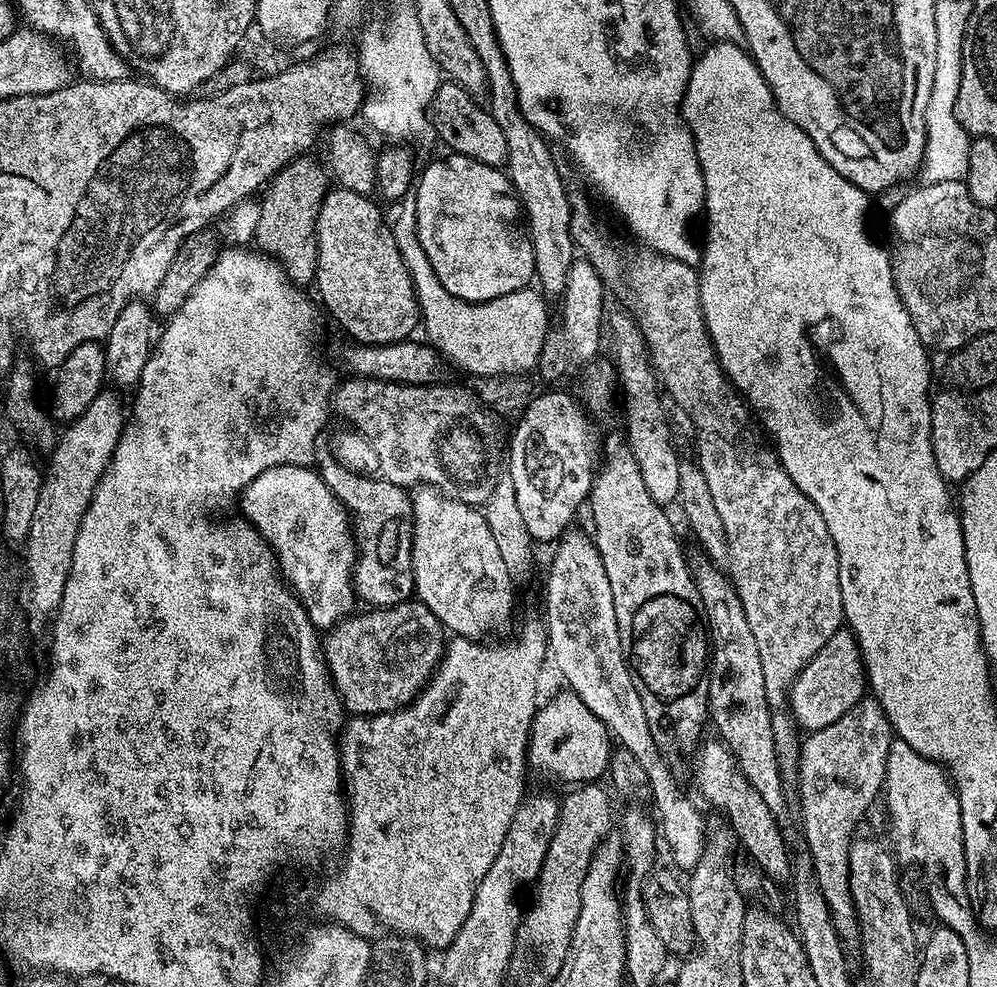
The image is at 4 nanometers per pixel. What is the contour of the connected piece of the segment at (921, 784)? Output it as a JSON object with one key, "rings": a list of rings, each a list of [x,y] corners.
{"rings":[[[899,738],[893,739],[891,748],[888,751],[887,756],[887,778],[885,780],[884,787],[884,799],[886,798],[886,804],[888,806],[888,812],[890,814],[890,836],[892,838],[892,844],[890,840],[890,846],[895,854],[897,861],[899,863],[906,864],[920,864],[924,867],[925,872],[929,875],[928,884],[928,894],[931,898],[930,904],[938,916],[939,923],[942,923],[945,927],[954,930],[958,935],[961,932],[971,932],[973,934],[979,933],[981,931],[980,924],[976,920],[976,915],[973,912],[973,906],[969,902],[969,892],[968,892],[968,871],[966,870],[966,858],[965,858],[965,840],[962,838],[962,816],[961,816],[961,804],[960,798],[957,794],[951,779],[947,776],[945,769],[936,763],[935,760],[927,759],[924,755],[918,754],[913,747],[909,746],[905,740]]]}

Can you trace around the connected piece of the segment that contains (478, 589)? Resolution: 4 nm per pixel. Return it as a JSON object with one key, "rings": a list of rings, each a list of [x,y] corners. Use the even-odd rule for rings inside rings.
{"rings":[[[420,486],[411,493],[412,498],[412,582],[415,595],[420,603],[425,604],[428,609],[437,616],[449,633],[456,636],[464,636],[468,639],[485,639],[490,632],[502,629],[512,618],[514,612],[514,588],[515,581],[510,578],[506,562],[502,559],[502,552],[499,550],[490,526],[486,525],[485,516],[481,509],[475,505],[458,502],[454,498],[444,496],[437,488]]]}

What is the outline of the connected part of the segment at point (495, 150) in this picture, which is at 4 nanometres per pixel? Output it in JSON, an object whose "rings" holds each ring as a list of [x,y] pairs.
{"rings":[[[442,82],[432,99],[430,124],[440,135],[445,149],[457,156],[469,156],[478,162],[486,162],[486,166],[504,168],[508,163],[506,150],[506,134],[502,134],[502,126],[493,118],[491,111],[475,95],[472,95],[458,83]]]}

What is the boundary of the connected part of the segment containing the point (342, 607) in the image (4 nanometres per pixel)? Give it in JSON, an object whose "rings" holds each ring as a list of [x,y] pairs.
{"rings":[[[283,464],[282,466],[274,466],[270,470],[262,470],[262,474],[258,474],[258,478],[254,478],[254,482],[250,482],[244,487],[243,492],[238,497],[239,504],[239,515],[247,520],[249,524],[253,524],[263,534],[267,544],[272,547],[273,552],[276,553],[276,562],[280,565],[280,570],[285,581],[290,585],[293,593],[300,597],[300,602],[304,605],[306,614],[317,630],[333,628],[340,620],[346,620],[349,616],[353,615],[355,608],[352,607],[358,604],[358,593],[354,587],[354,573],[356,571],[358,549],[352,530],[352,521],[348,515],[348,511],[344,508],[343,502],[332,493],[330,486],[326,486],[326,482],[322,479],[315,467],[305,466],[303,464]]]}

